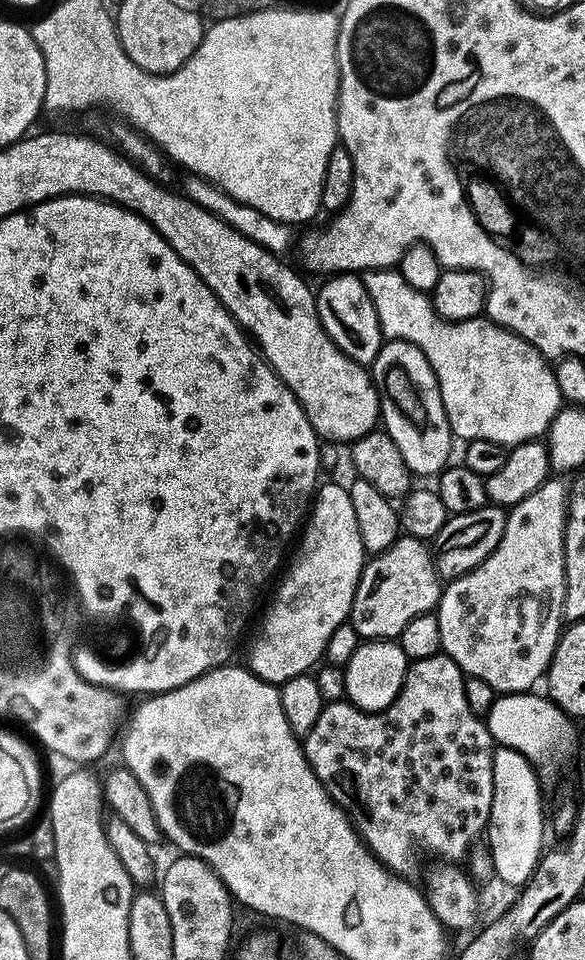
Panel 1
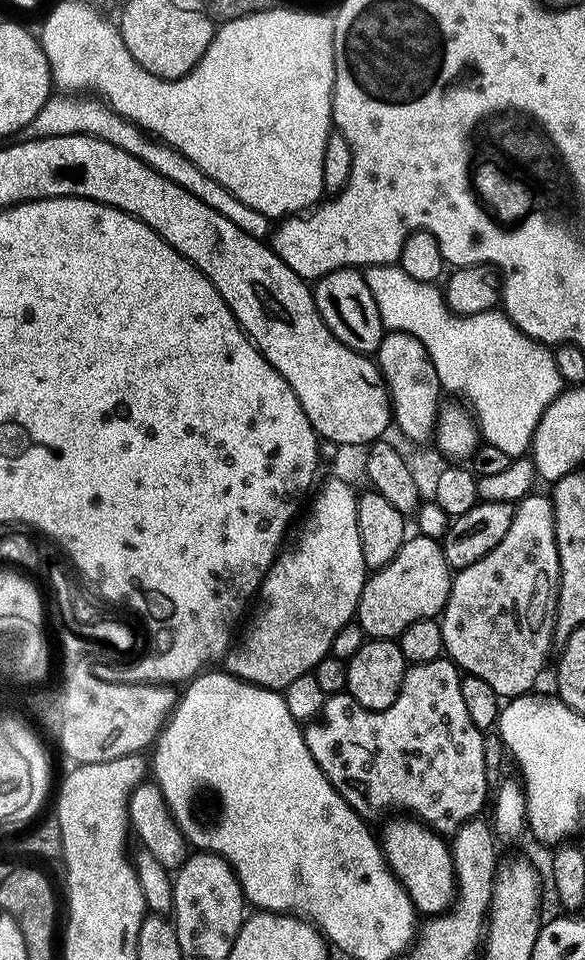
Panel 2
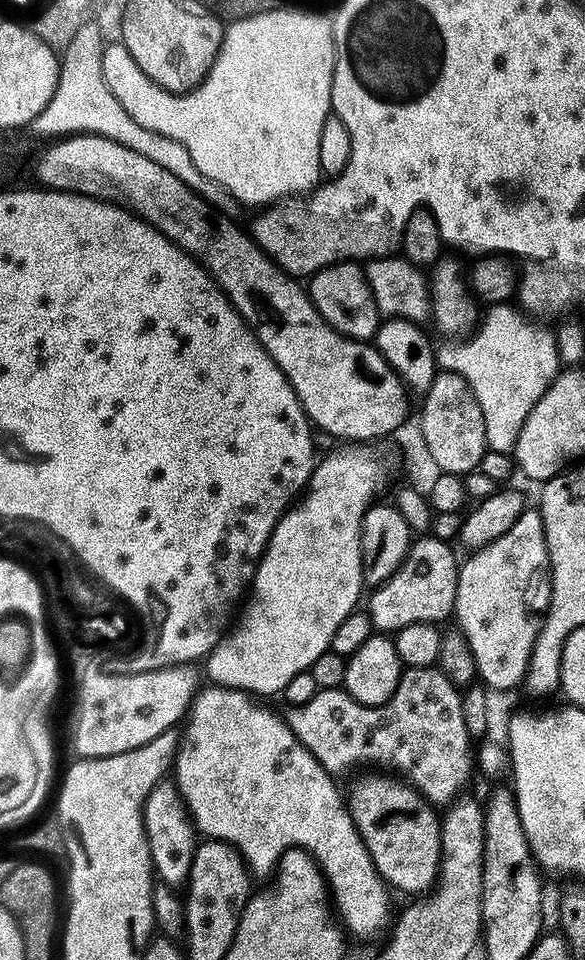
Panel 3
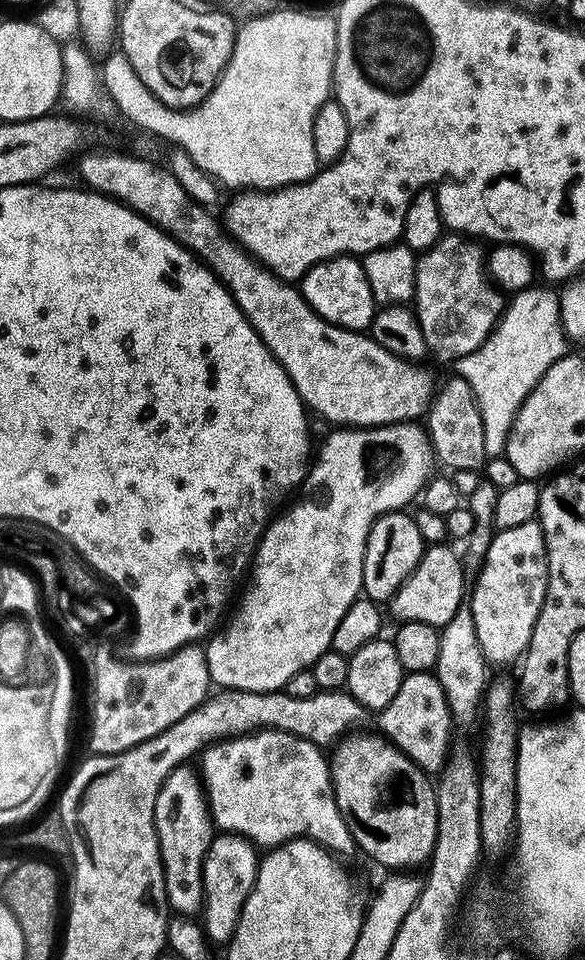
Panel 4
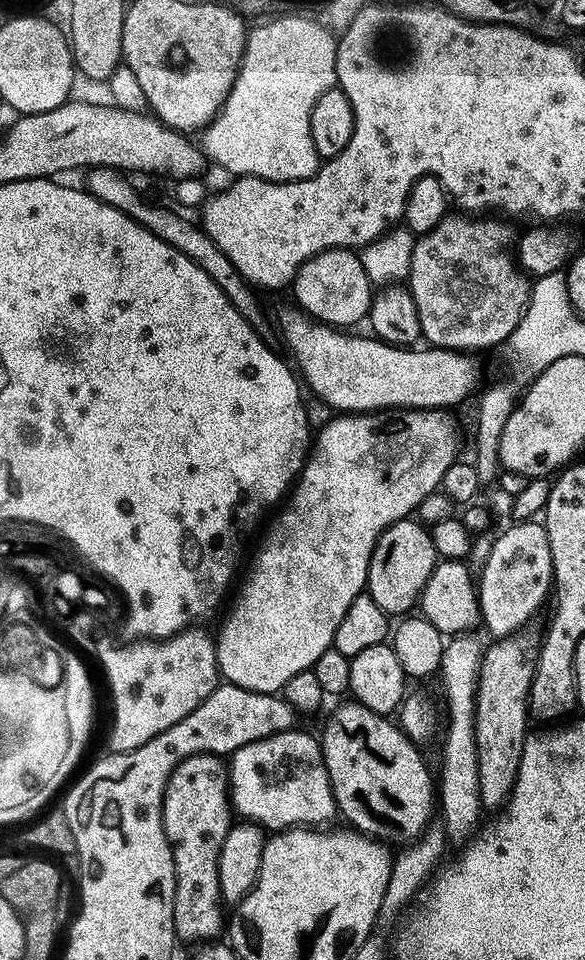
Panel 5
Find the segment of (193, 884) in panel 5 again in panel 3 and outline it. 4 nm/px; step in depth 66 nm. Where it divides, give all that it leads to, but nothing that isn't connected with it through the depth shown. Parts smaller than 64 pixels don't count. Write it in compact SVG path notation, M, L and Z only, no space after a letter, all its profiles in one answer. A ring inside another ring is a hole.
M161 782L150 790L144 800L144 829L150 846L150 858L155 875L169 886L183 885L187 881L196 853L198 833L180 799L180 792L175 783Z

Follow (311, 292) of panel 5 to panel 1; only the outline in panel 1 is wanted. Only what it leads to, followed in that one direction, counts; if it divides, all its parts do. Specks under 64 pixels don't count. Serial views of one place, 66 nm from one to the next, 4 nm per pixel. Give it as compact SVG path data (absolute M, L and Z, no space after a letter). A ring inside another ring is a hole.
M332 274L315 293L316 316L328 337L356 364L370 366L386 337L380 330L378 310L366 290L363 279L356 274Z

